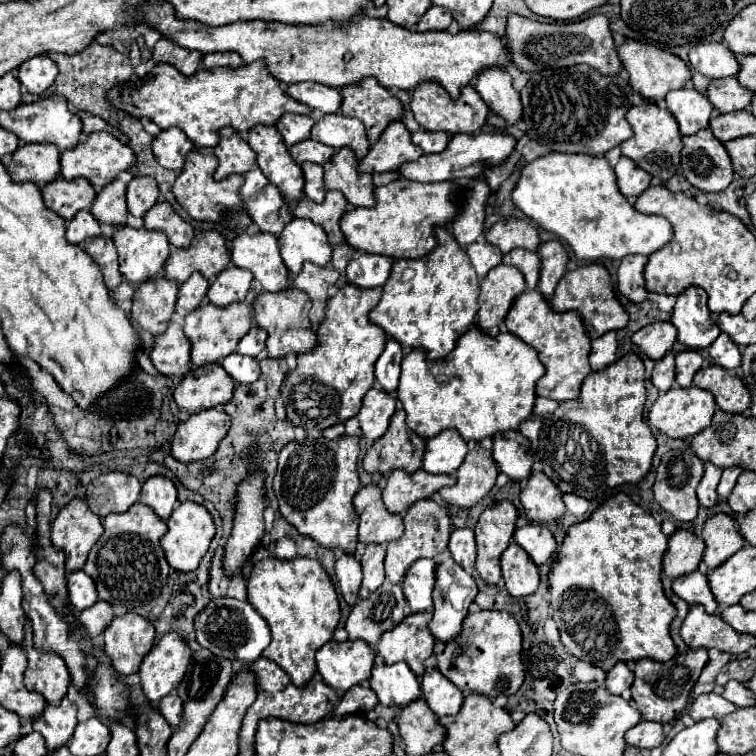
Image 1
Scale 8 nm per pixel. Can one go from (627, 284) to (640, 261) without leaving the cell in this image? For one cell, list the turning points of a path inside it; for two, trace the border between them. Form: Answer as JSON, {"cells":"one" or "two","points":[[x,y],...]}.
{"cells":"one","points":[[627,278]]}

